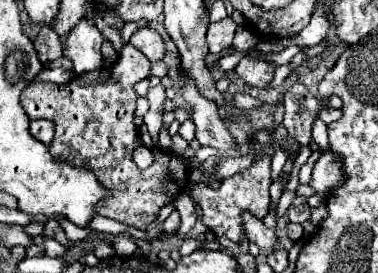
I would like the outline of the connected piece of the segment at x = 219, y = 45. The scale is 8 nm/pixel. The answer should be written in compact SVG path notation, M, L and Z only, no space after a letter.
M230 16L216 23L210 23L206 40L209 52L218 54L233 42L238 25Z

